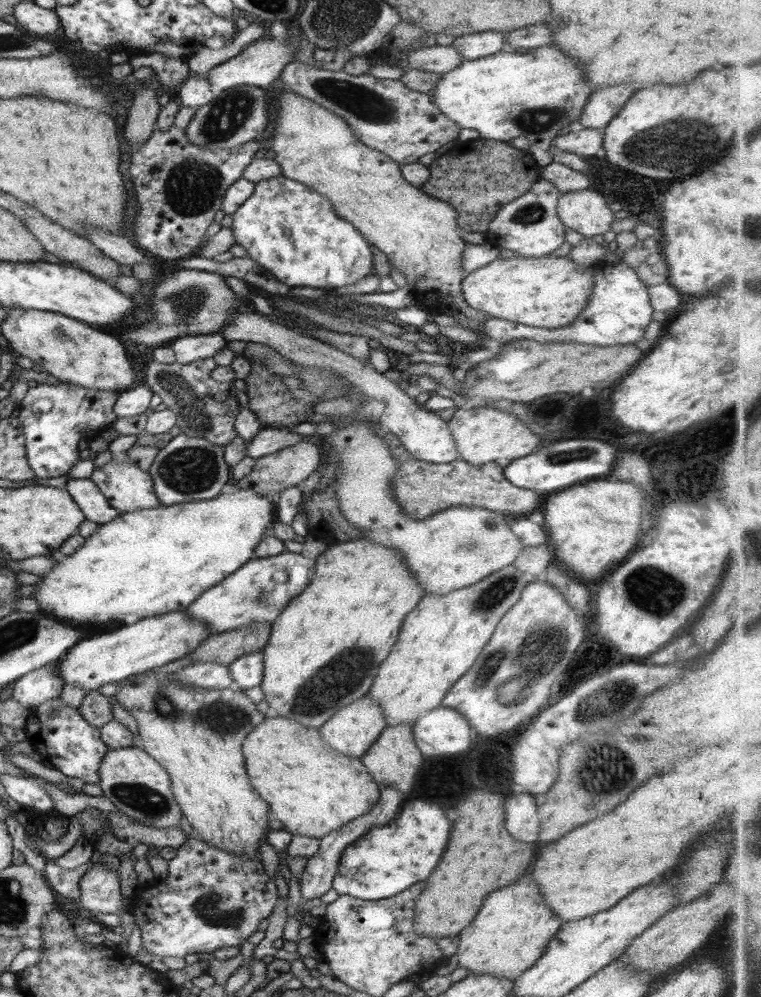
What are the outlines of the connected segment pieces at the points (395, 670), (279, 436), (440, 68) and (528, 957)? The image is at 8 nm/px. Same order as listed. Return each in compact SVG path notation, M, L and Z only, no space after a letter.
M510 564L468 588L454 590L446 596L424 596L416 610L406 616L392 652L380 664L378 674L366 694L382 708L387 726L398 726L404 722L413 724L421 715L441 706L448 690L474 665L500 619L519 601L522 589L537 581L532 574L520 572L514 564Z
M264 427L246 445L246 454L250 458L260 458L307 439L312 439L312 437L290 432L285 427Z
M436 45L431 48L418 48L415 52L409 54L408 62L412 69L444 75L461 66L461 63L465 62L465 59L452 46Z
M524 876L516 884L490 894L484 900L484 906L478 912L476 920L472 920L464 930L459 932L458 950L455 952L458 956L458 967L470 970L471 974L492 974L496 978L515 981L530 966L538 963L538 959L544 954L548 943L556 936L563 922L562 918L558 918L554 912L550 912L544 906L544 900L536 884L532 882L532 878Z

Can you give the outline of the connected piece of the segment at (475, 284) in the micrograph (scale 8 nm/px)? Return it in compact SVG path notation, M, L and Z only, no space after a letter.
M512 257L496 259L486 268L465 275L462 296L472 309L490 317L534 328L570 326L588 304L594 286L592 266L577 265L570 257Z

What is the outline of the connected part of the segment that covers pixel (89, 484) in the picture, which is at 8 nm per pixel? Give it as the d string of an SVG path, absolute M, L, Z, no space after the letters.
M70 478L65 488L74 502L82 510L87 520L96 524L104 525L116 519L120 514L118 510L108 502L108 498L89 478Z

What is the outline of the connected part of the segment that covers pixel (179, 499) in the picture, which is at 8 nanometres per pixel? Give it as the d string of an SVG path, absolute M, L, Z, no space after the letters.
M180 433L161 448L147 470L153 480L154 492L164 506L216 498L227 489L230 466L224 458L224 447L202 437Z

